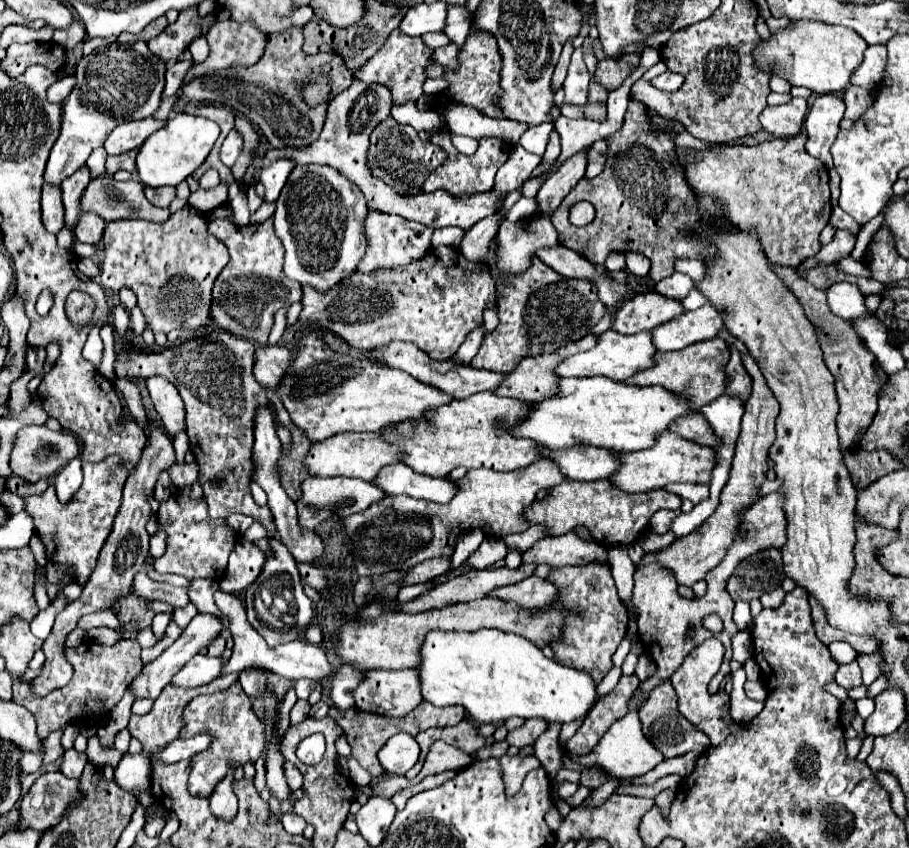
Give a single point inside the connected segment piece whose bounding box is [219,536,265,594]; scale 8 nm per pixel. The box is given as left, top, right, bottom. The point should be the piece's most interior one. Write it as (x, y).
(246, 560)

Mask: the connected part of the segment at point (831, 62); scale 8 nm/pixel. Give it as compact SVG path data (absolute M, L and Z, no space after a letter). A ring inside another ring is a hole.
M801 20L791 24L787 30L773 34L769 42L761 42L759 48L755 48L755 62L759 64L761 70L773 72L785 80L789 80L793 86L805 86L817 94L829 94L829 92L841 92L849 86L853 72L861 66L863 54L867 50L867 44L861 40L859 34L851 32L849 28L843 26L829 26L823 22L809 22Z

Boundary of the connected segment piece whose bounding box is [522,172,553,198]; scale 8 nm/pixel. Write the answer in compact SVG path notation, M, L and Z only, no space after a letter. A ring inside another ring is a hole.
M553 172L546 173L546 174L541 175L540 177L533 178L526 181L522 186L523 196L527 198L535 197L539 189L543 185L543 183L546 181L547 178L549 178L552 175L552 173Z

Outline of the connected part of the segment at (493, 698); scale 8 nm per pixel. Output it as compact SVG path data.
M433 630L427 634L421 648L423 662L419 666L421 672L421 690L423 698L433 706L453 706L461 704L469 716L477 724L493 724L503 726L511 716L521 718L541 718L545 722L561 722L569 724L575 720L585 720L593 704L597 702L597 682L587 676L587 672L579 672L577 668L563 666L555 660L549 660L541 654L541 650L523 636L505 634L501 630L479 630L479 632L441 632Z

